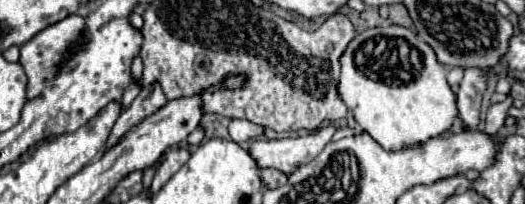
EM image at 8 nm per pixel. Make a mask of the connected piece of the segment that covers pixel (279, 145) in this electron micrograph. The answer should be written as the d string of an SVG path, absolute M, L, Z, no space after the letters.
M326 124L322 130L300 138L252 140L248 154L256 160L258 168L276 168L288 176L302 164L314 160L322 152L322 148L330 142L334 132L336 128L332 124Z

